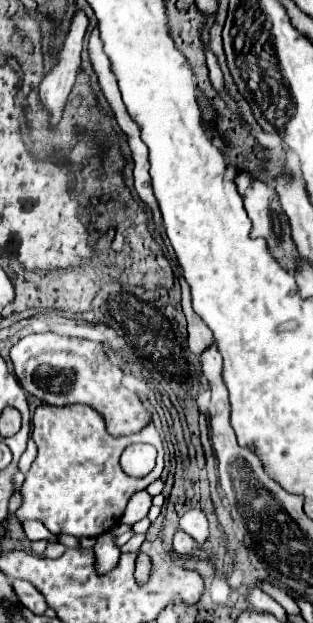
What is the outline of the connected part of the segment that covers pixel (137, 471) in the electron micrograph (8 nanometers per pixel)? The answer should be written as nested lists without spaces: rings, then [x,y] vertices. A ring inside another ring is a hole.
[[[128,445],[128,449],[120,457],[120,465],[124,473],[132,477],[142,477],[154,469],[156,449],[152,445]]]

